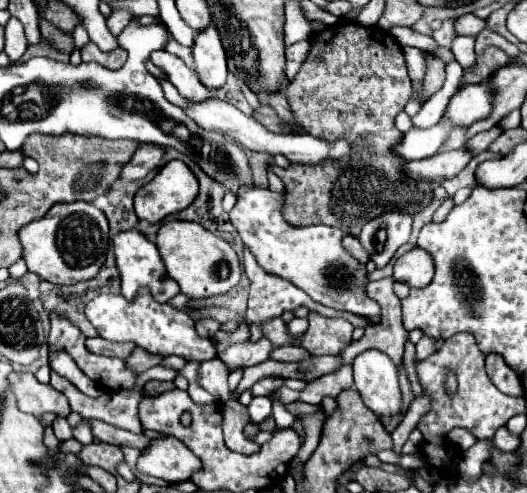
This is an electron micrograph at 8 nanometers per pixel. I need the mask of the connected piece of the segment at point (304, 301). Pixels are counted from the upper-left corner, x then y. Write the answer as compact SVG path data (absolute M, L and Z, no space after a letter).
M245 249L245 257L243 257L243 267L245 267L245 273L251 281L251 293L249 293L249 309L245 313L245 319L249 323L249 343L253 341L259 341L263 337L263 331L261 331L261 325L265 321L271 321L275 317L281 317L285 311L295 311L297 307L307 307L309 311L313 313L319 313L321 317L341 317L341 319L347 319L351 321L353 327L369 327L373 323L367 319L367 317L361 317L361 315L355 315L355 313L343 313L343 311L337 311L337 309L331 309L331 307L325 307L325 305L319 305L315 301L311 301L301 289L297 289L295 285L291 285L289 281L281 279L279 275L273 275L273 273L267 273L265 269L261 269L255 261L255 257L251 257L251 253Z

